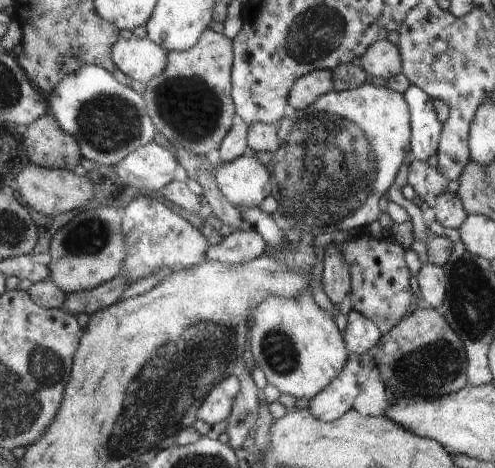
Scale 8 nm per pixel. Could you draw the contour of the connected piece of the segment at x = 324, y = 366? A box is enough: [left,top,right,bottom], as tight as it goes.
[248,291,348,400]

